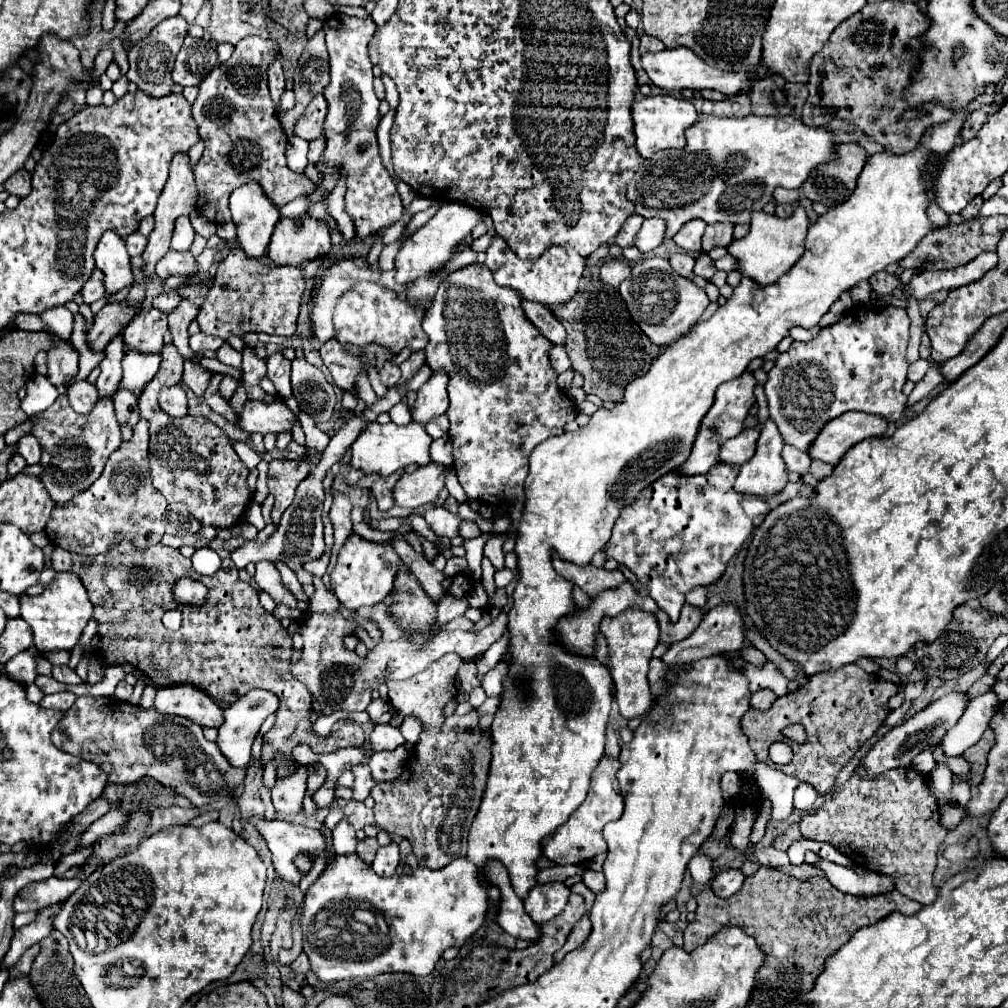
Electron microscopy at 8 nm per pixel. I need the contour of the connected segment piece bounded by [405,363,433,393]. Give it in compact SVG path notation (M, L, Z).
M425 363L425 365L421 365L421 369L407 381L407 385L405 385L405 389L407 389L407 393L411 393L411 391L419 391L419 387L421 385L425 385L429 379L431 379L431 375L433 375L433 371L431 371L431 367Z

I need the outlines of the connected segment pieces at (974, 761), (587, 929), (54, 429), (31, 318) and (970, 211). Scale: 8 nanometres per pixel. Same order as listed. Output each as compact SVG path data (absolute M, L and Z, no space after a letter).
M987 729L983 733L981 741L961 755L969 763L969 775L967 775L969 787L975 787L983 781L983 773L985 773L985 765L987 765L987 753L989 753L989 747L993 747L993 743L995 743L995 733L993 733L993 729Z
M585 915L585 917L573 927L573 931L569 933L567 943L555 953L555 961L563 961L563 957L565 957L569 951L573 951L575 947L579 947L579 945L589 937L589 933L591 933L591 921L589 921L589 917Z
M59 395L49 409L33 415L33 421L35 425L31 433L41 445L39 479L43 481L51 499L63 507L101 477L105 461L123 443L111 399L98 399L91 413L79 415L73 411L73 407L69 407L67 397Z
M19 313L19 315L15 315L15 325L19 327L19 329L27 329L27 331L41 331L41 329L45 329L45 325L43 325L43 321L37 317L37 315L31 315L31 313Z
M981 195L975 197L961 212L960 214L966 220L971 220L977 216L979 210L984 202Z

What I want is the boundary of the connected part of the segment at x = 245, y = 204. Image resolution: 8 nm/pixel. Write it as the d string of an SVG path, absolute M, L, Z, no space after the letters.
M245 183L231 193L231 215L237 225L237 241L241 239L247 257L263 257L279 221L279 209L263 199L257 183Z

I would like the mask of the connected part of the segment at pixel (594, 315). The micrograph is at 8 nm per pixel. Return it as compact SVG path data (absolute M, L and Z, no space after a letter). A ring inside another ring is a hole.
M601 281L587 283L585 289L581 289L579 295L571 299L571 303L551 309L563 319L563 325L567 327L565 349L573 369L585 377L583 391L593 393L603 401L621 403L627 383L641 377L649 369L657 357L659 347L653 345L631 319L619 291L615 287L607 287Z

